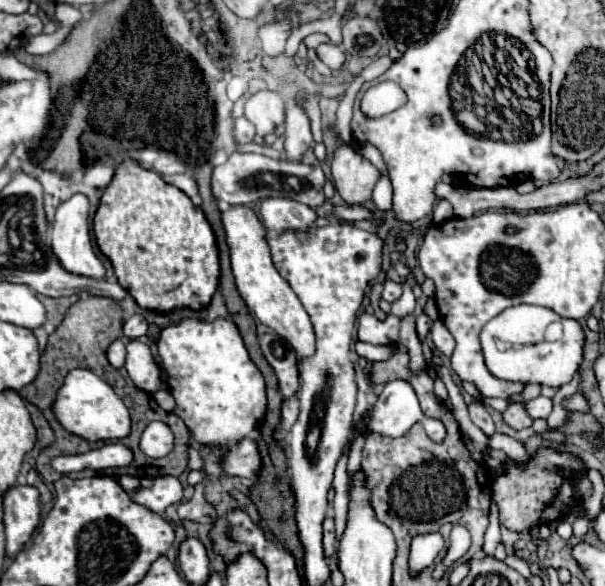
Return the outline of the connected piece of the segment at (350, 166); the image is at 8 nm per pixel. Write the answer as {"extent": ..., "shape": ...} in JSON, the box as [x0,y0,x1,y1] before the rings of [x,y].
{"extent":[331,143,379,205],"shape":[[[339,143],[331,155],[331,177],[337,193],[349,205],[361,205],[369,201],[371,191],[379,181],[377,167],[347,143]]]}

